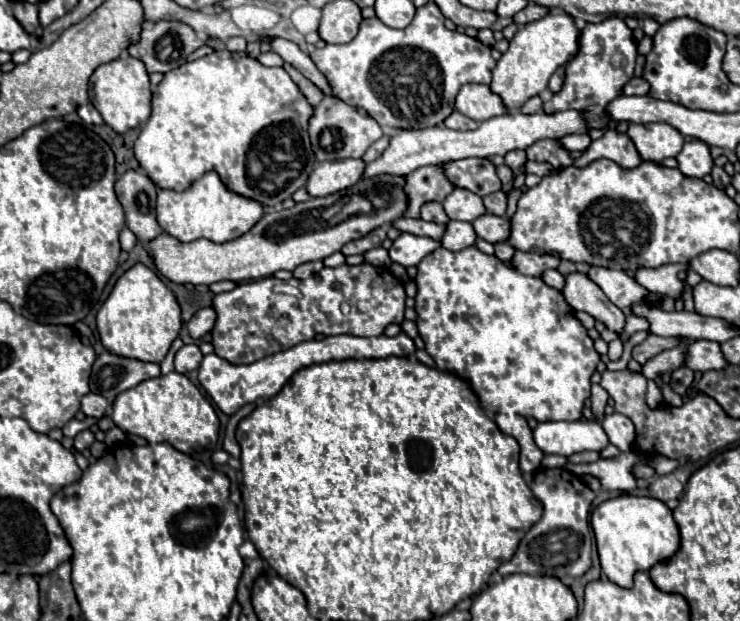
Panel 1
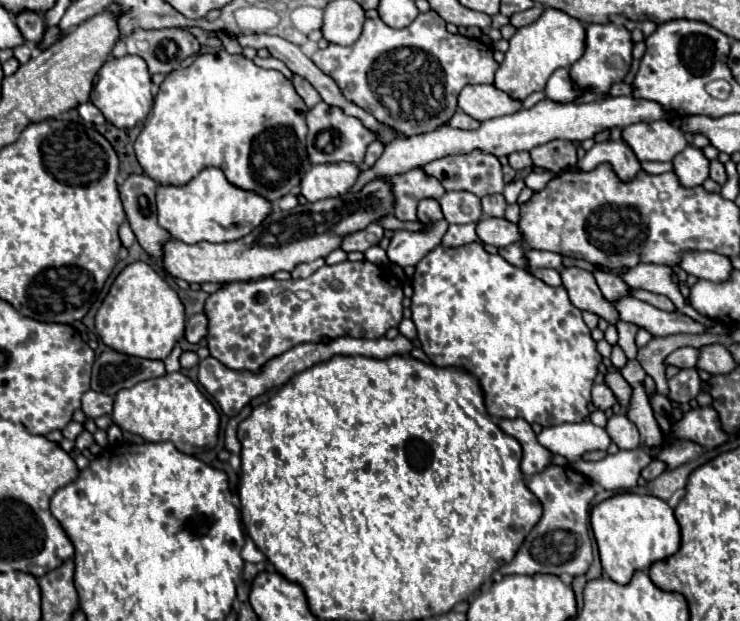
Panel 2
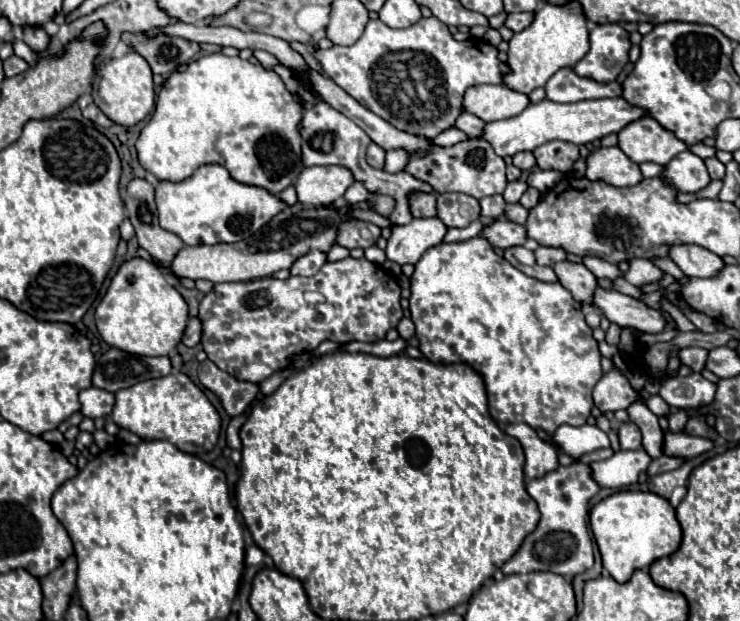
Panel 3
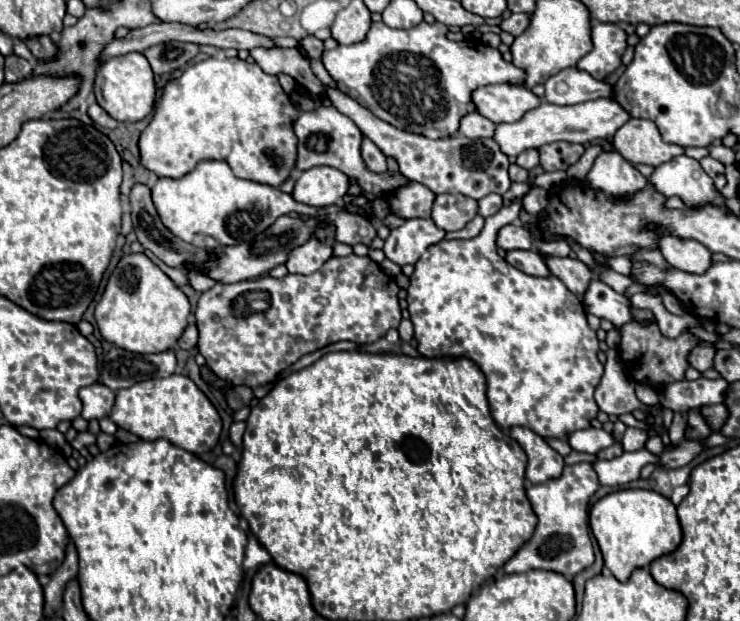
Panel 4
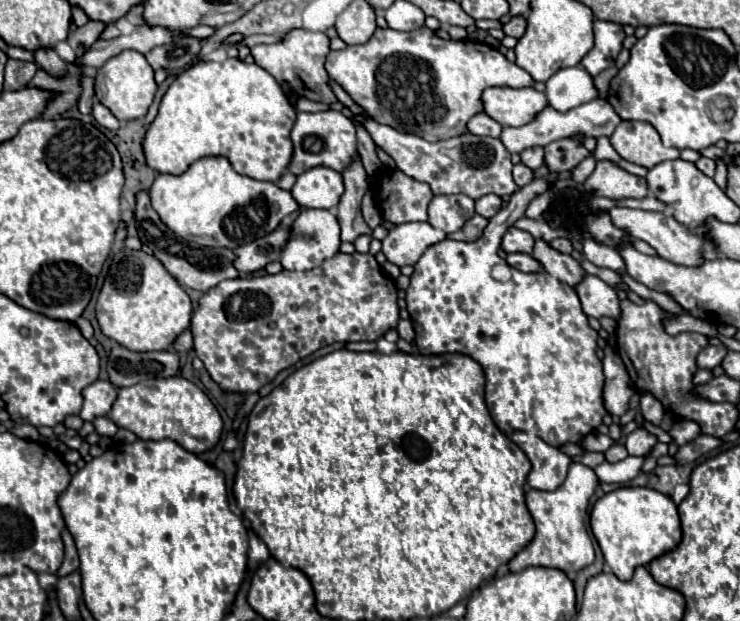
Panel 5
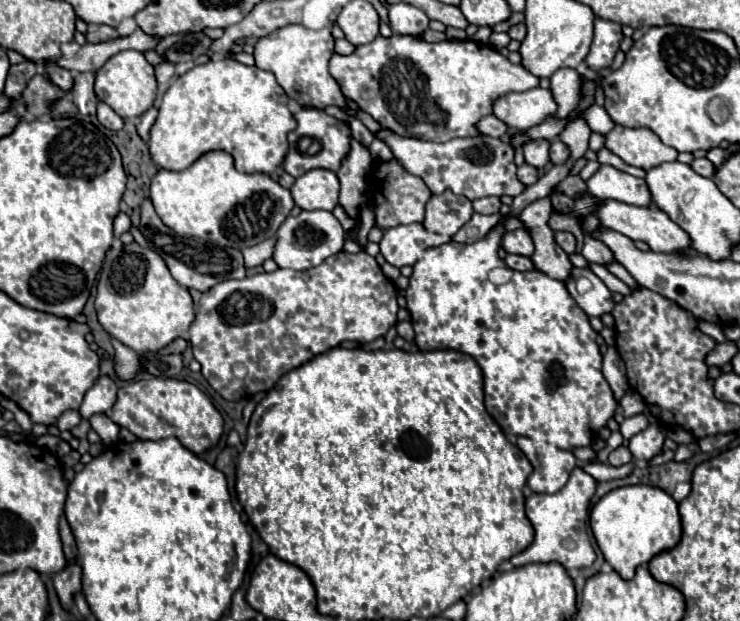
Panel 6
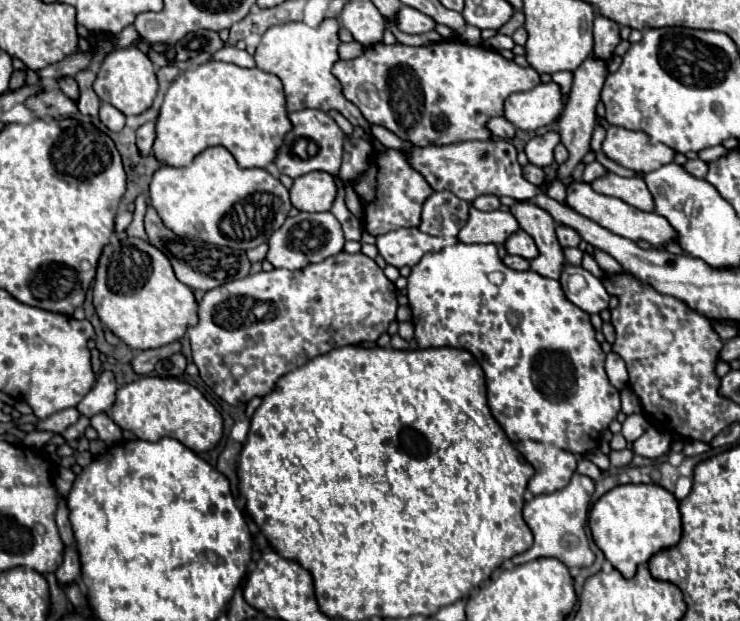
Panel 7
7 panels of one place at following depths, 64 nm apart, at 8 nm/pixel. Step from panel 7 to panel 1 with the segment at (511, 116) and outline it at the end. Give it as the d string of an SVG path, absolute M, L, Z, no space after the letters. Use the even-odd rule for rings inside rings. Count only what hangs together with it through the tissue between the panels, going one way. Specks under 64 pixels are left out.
M464 84L456 96L456 110L476 122L508 112L504 100L500 100L486 84Z

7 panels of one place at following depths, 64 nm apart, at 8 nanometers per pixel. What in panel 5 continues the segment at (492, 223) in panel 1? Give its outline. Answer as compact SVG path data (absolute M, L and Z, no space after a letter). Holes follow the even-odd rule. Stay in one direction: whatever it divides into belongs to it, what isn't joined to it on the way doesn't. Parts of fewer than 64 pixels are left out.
M508 228L504 238L502 238L502 250L504 252L524 252L524 254L532 254L534 248L534 238L518 228Z

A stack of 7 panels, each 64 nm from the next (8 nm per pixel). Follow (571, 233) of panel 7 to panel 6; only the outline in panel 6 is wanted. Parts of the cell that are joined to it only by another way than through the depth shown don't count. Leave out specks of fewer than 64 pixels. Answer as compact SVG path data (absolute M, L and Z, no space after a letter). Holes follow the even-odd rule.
M556 232L556 242L564 252L574 252L576 250L576 238L570 232Z

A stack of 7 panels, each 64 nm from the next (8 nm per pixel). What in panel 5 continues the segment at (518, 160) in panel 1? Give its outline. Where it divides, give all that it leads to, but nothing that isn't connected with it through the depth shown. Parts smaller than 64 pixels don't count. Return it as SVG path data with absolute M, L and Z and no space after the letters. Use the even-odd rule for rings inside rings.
M526 148L522 154L522 164L526 164L528 168L536 170L540 166L544 166L544 148Z

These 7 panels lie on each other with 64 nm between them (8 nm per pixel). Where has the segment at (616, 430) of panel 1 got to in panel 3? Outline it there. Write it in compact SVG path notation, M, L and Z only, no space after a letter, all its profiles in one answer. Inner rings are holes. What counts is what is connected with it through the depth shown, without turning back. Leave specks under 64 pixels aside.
M620 424L620 448L638 450L642 446L642 432L636 424Z

